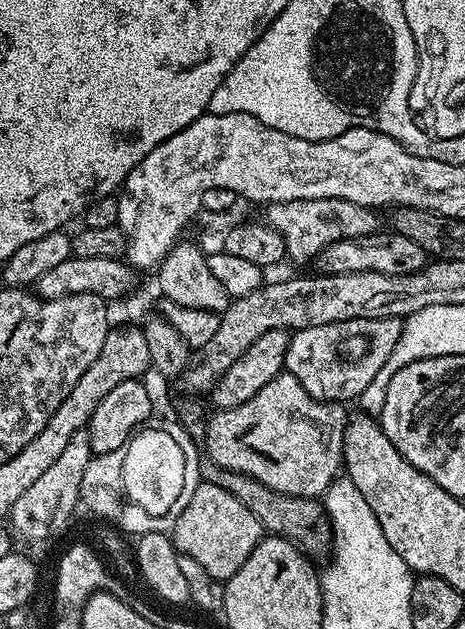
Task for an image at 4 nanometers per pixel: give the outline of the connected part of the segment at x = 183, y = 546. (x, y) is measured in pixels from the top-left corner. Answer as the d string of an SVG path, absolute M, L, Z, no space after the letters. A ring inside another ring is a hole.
M201 481L194 496L190 496L190 504L182 508L182 516L178 516L170 537L183 557L198 560L198 564L202 564L210 576L226 580L234 576L242 564L246 564L250 552L254 552L260 542L262 527L254 512L250 512L250 508L246 508L238 496L230 496L226 488Z

